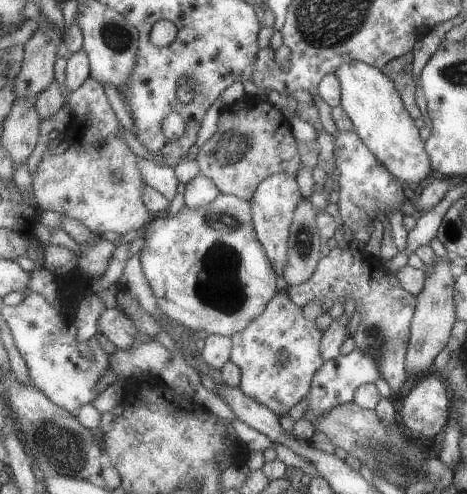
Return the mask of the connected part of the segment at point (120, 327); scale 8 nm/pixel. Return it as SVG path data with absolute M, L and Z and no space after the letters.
M104 308L96 321L97 333L101 333L117 349L128 349L136 343L137 328L128 319L128 312L118 308Z

